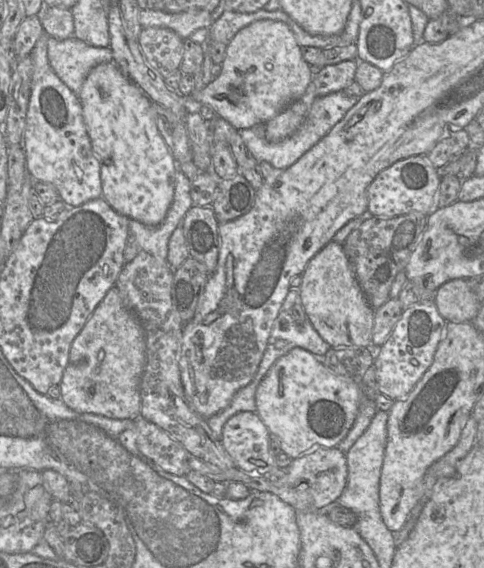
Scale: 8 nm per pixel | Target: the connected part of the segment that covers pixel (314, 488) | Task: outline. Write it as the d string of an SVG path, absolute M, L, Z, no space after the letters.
M338 447L319 448L307 455L293 459L285 471L285 476L276 483L269 481L263 475L250 475L237 467L223 470L190 456L189 466L192 471L207 476L216 483L242 483L251 491L267 491L278 496L291 505L296 511L319 511L326 509L342 494L347 484L348 469L346 454Z

